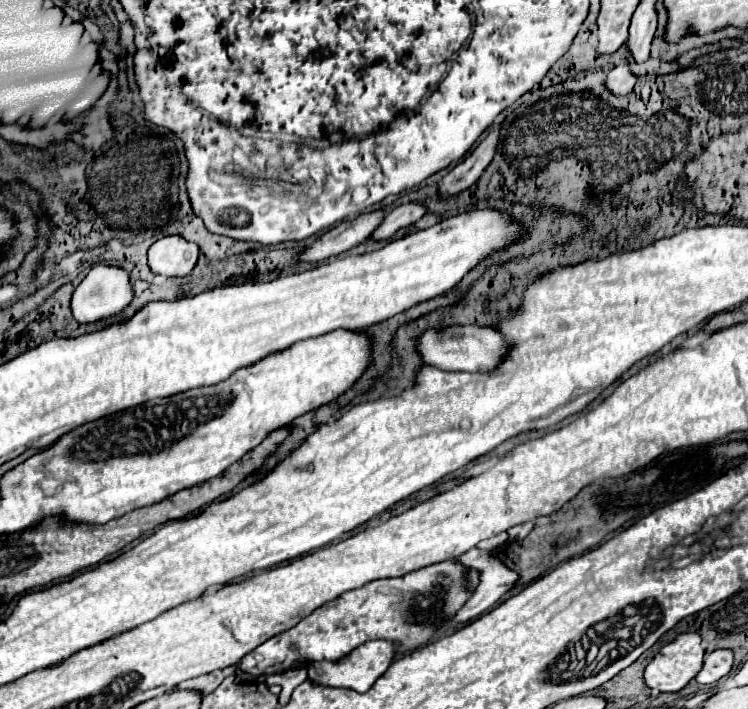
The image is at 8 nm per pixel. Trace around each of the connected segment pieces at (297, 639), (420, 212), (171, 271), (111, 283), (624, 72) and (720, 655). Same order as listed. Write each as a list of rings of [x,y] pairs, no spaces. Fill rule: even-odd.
[[[446,560],[414,570],[400,578],[374,580],[362,588],[344,592],[342,596],[314,610],[310,616],[298,622],[298,626],[290,628],[290,632],[282,632],[282,636],[274,636],[260,644],[254,652],[246,654],[240,660],[240,670],[258,678],[288,670],[310,660],[340,660],[358,644],[374,638],[398,642],[398,654],[416,650],[424,646],[440,628],[462,628],[462,624],[452,622],[452,616],[470,598],[470,592],[466,592],[462,584],[464,572],[466,568],[462,564]],[[292,644],[296,646],[296,650],[290,648]]]
[[[402,204],[398,208],[394,208],[392,212],[386,214],[386,218],[380,222],[380,226],[372,232],[372,240],[386,240],[390,238],[394,232],[398,232],[400,228],[406,228],[410,224],[414,224],[418,218],[422,218],[426,214],[426,208],[420,204]]]
[[[164,236],[148,250],[148,266],[154,274],[188,276],[196,266],[200,248],[182,236]]]
[[[94,266],[72,294],[72,314],[80,324],[98,322],[110,318],[112,314],[120,314],[124,306],[130,304],[132,296],[134,294],[130,284],[130,274],[126,270],[116,266]]]
[[[622,60],[606,78],[604,86],[614,94],[614,96],[626,96],[632,92],[636,84],[636,76],[630,72],[630,64]]]
[[[714,650],[710,656],[706,656],[702,670],[696,674],[696,682],[702,686],[718,684],[718,680],[728,676],[728,672],[732,670],[732,662],[732,650]]]

